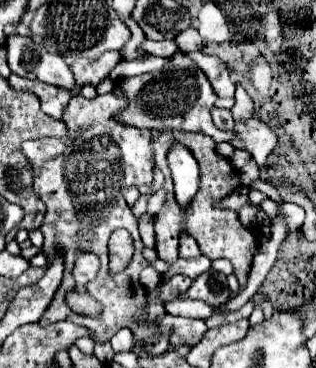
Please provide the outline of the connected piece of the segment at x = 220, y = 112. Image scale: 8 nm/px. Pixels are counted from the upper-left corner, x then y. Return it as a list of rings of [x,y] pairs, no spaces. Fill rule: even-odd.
[[[213,107],[211,109],[211,115],[213,115],[213,123],[221,129],[221,131],[231,131],[233,129],[233,117],[231,117],[231,113],[227,111],[227,109],[217,109],[217,107]]]

